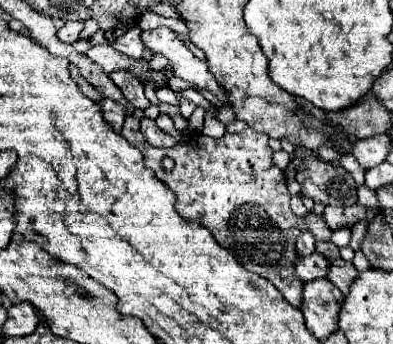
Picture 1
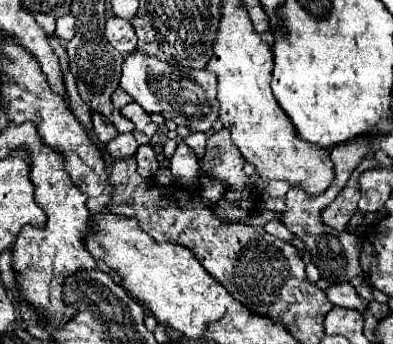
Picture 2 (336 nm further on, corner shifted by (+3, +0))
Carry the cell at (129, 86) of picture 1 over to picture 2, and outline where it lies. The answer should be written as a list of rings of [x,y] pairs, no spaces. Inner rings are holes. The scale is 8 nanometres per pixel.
[[[135,101],[127,103],[127,105],[121,109],[121,113],[123,113],[129,121],[135,123],[137,131],[143,131],[143,133],[149,135],[149,137],[153,137],[157,132],[157,125],[151,121],[149,113],[147,113],[139,103],[135,103]]]

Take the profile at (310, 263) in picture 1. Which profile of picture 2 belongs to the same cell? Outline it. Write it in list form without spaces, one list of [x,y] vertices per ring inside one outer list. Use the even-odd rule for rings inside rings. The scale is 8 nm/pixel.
[[[343,281],[343,283],[333,283],[327,287],[327,297],[329,301],[333,301],[335,305],[341,305],[341,307],[355,307],[357,311],[363,311],[367,307],[367,301],[363,297],[357,295],[357,291],[353,289],[353,285],[349,281]]]

